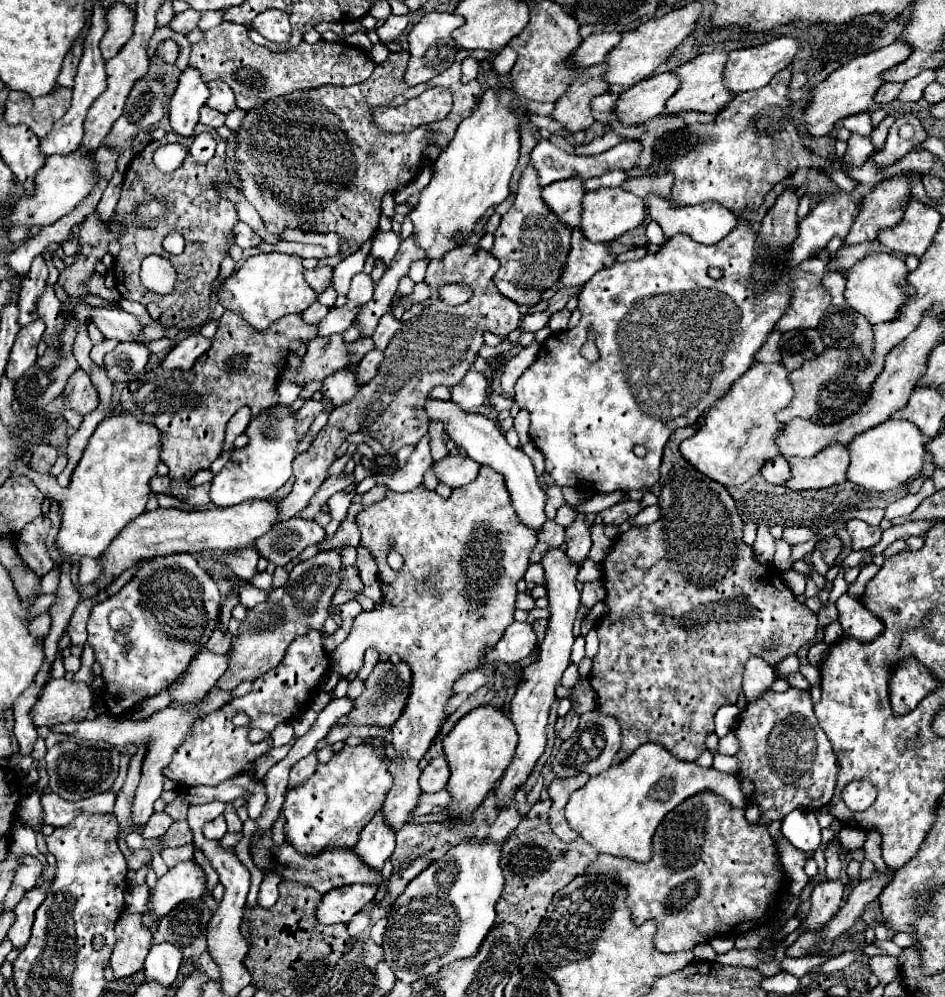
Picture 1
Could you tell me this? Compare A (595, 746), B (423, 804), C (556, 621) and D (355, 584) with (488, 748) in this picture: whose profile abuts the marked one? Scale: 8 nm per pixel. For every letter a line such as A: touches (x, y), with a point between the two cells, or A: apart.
A: apart
B: touches (449, 796)
C: touches (514, 750)
D: apart

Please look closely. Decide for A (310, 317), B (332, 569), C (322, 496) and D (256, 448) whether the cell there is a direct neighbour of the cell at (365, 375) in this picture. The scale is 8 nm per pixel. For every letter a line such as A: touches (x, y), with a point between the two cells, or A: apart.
A: apart
B: apart
C: apart
D: apart

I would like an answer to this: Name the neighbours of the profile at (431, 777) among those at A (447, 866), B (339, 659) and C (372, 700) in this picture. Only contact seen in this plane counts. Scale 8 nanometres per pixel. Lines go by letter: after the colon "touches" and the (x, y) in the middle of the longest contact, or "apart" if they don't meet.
A: apart
B: touches (419, 783)
C: apart

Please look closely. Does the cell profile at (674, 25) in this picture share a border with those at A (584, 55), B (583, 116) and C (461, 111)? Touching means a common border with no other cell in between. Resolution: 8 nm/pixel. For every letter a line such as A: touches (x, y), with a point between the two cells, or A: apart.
A: touches (614, 46)
B: touches (603, 74)
C: apart

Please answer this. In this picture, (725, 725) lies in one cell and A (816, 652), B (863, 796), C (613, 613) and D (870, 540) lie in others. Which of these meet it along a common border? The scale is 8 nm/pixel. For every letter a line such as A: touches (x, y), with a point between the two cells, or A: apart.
A: apart
B: apart
C: touches (717, 710)
D: apart

